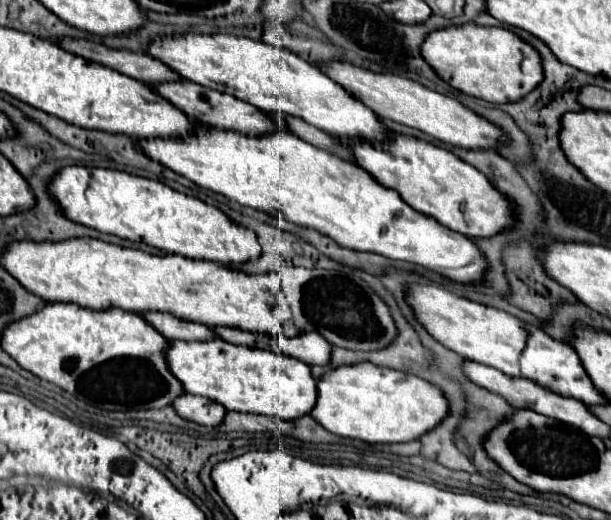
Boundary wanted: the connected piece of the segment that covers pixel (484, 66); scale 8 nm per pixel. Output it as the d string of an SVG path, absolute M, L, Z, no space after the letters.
M474 23L436 29L426 35L420 53L442 81L452 79L452 87L488 103L510 103L526 97L542 81L538 53L502 27L480 27Z

